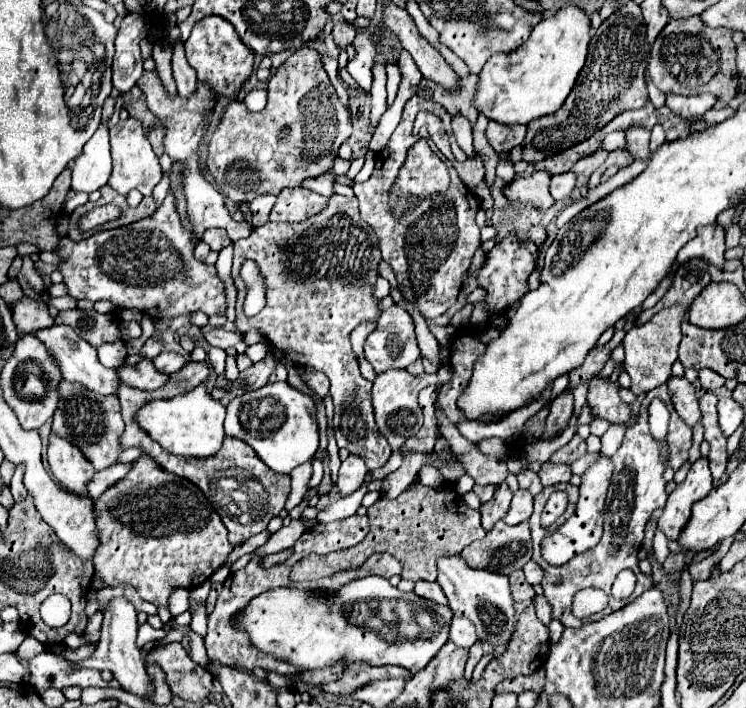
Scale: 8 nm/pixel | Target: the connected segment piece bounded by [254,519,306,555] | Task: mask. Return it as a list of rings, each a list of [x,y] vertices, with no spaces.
[[[299,519],[292,520],[289,525],[283,526],[271,534],[269,541],[254,552],[259,554],[273,554],[292,547],[297,539],[306,531],[306,527]]]

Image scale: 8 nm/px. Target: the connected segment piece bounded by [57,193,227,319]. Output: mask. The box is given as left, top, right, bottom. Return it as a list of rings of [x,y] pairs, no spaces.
[[[171,193],[151,217],[131,223],[127,227],[99,231],[79,243],[73,243],[69,237],[63,237],[57,253],[65,259],[59,265],[59,271],[63,275],[67,293],[77,301],[89,299],[95,303],[95,301],[107,299],[115,307],[135,307],[139,311],[145,311],[147,315],[157,315],[161,319],[171,319],[177,315],[193,313],[193,311],[203,311],[207,315],[225,315],[225,309],[227,309],[225,285],[217,277],[215,267],[207,267],[203,261],[197,261],[193,257],[191,231],[181,225]]]

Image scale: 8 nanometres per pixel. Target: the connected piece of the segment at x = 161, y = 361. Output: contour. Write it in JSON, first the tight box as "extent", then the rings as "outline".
{"extent":[153,351,187,375],"outline":[[[171,351],[171,353],[161,353],[161,355],[157,355],[157,357],[153,359],[153,363],[155,363],[155,367],[157,367],[161,373],[171,375],[171,373],[183,369],[183,367],[187,365],[187,359],[185,359],[183,355],[179,355],[179,353],[173,353],[173,351]]]}

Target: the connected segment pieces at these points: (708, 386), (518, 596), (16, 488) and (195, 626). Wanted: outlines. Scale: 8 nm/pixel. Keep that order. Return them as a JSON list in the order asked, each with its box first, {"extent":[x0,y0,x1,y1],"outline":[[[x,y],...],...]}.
[{"extent":[699,369,725,391],"outline":[[[701,369],[699,371],[699,383],[701,383],[701,387],[705,391],[713,391],[713,389],[725,385],[725,377],[721,377],[721,375],[717,375],[717,373],[709,371],[709,369]]]},{"extent":[509,569,535,603],"outline":[[[517,569],[509,575],[509,583],[511,583],[511,595],[513,595],[513,601],[515,603],[521,603],[521,601],[531,601],[535,597],[535,591],[533,587],[525,581],[523,577],[523,571]]]},{"extent":[9,464,27,502],"outline":[[[20,464],[16,467],[15,473],[12,477],[9,489],[11,489],[11,494],[14,501],[20,502],[27,497],[27,490],[23,484],[23,476],[25,472],[25,466]]]},{"extent":[191,605,207,637],"outline":[[[201,605],[197,611],[195,611],[195,615],[193,615],[193,619],[191,619],[191,631],[195,631],[197,635],[201,635],[201,637],[205,637],[207,633],[207,615],[206,615],[206,605]]]}]

